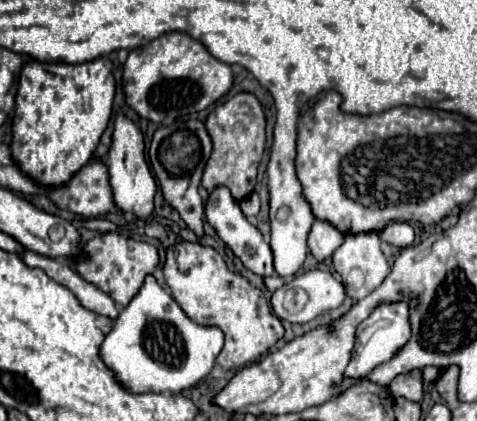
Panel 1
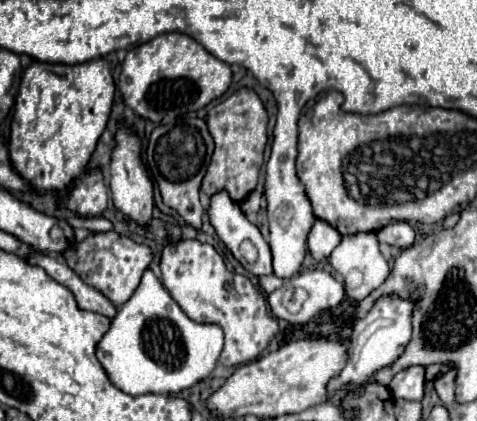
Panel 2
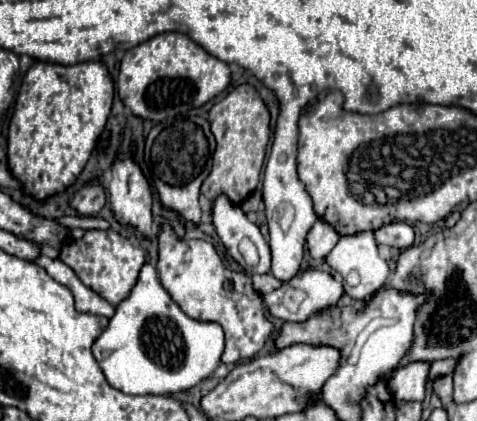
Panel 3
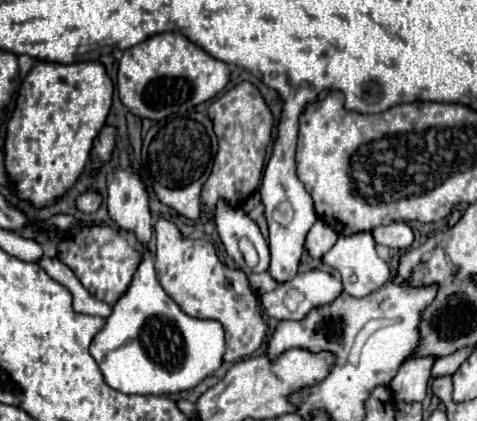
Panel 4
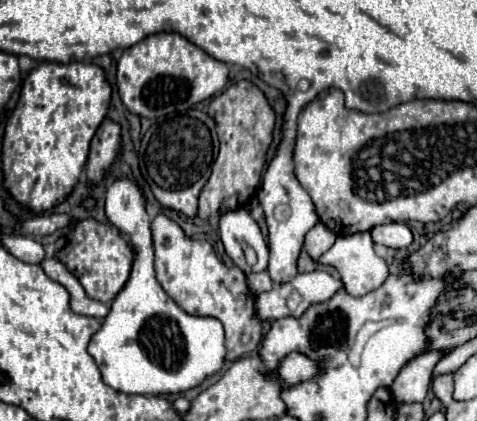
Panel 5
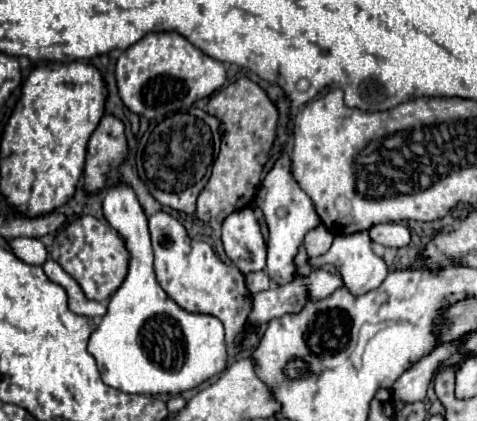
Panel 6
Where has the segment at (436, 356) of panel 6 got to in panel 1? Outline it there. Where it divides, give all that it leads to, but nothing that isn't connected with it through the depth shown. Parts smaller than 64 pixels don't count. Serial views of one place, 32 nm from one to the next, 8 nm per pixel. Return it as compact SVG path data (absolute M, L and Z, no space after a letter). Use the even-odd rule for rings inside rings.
M414 370L410 376L396 376L390 384L392 396L404 396L406 400L420 402L422 400L422 378L420 370Z

